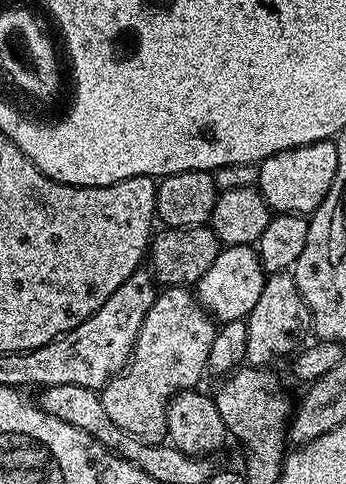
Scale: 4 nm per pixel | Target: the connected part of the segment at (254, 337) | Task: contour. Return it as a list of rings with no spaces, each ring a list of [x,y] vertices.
[[[290,271],[268,275],[261,290],[261,298],[257,298],[257,306],[253,306],[246,322],[249,330],[246,359],[248,365],[274,365],[274,360],[287,355],[290,357],[304,343],[303,335],[312,327],[311,311],[307,308],[305,298],[301,298],[301,290],[297,290],[297,282]]]

